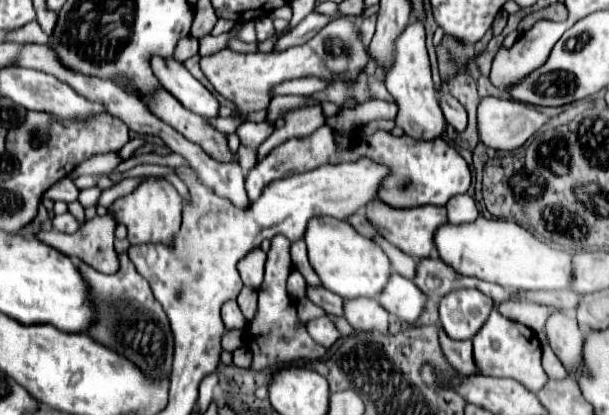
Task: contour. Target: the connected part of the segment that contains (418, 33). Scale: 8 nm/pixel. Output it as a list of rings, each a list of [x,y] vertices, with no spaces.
[[[410,22],[394,46],[396,46],[394,62],[386,70],[386,88],[398,106],[398,114],[394,122],[404,130],[406,136],[414,140],[436,140],[446,132],[446,120],[442,116],[442,110],[438,106],[438,98],[434,92],[434,82],[432,82],[430,62],[426,52],[424,24]]]

